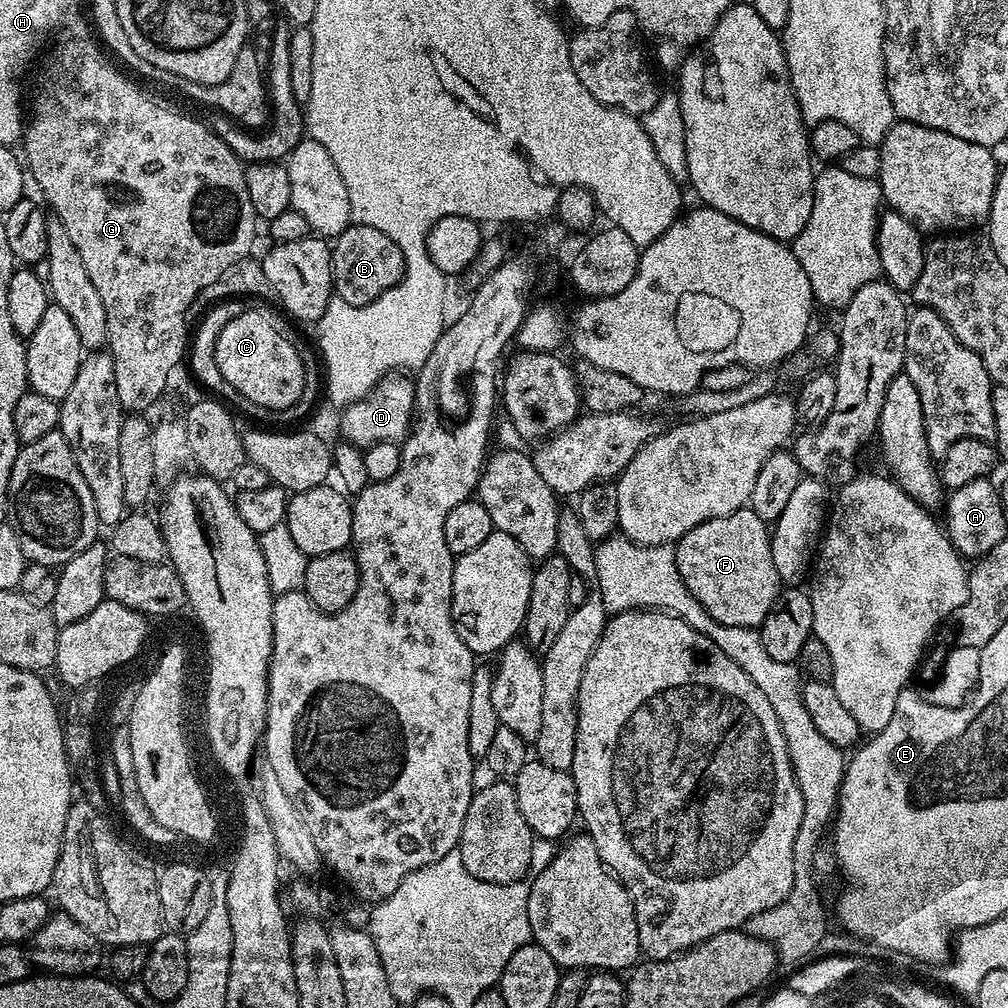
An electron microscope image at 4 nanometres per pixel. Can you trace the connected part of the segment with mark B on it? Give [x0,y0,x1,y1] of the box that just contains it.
[332,223,404,304]

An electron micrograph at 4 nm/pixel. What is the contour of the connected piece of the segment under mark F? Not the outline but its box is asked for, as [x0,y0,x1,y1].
[674,506,782,629]

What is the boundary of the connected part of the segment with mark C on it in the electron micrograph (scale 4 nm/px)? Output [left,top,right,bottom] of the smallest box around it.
[216,310,306,408]

